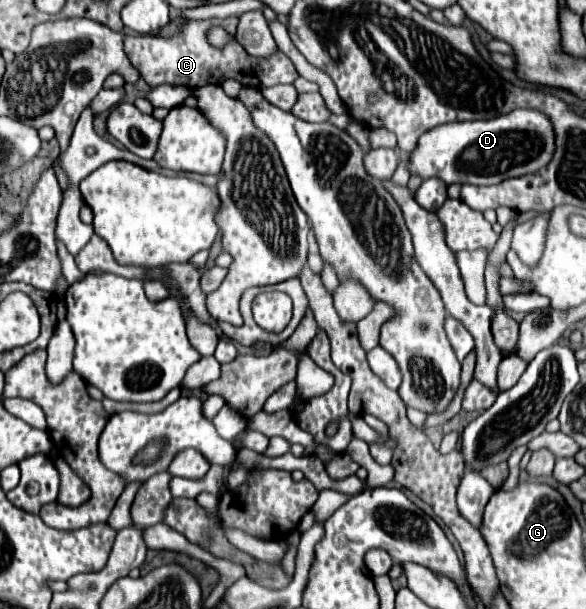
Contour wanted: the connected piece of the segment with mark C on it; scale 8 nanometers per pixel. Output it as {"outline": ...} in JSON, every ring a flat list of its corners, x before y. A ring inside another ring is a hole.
{"outline":[[210,18,210,20,188,20,178,36,174,38,158,38,158,36,138,36,138,34,126,34,124,36,124,52,130,58,132,66,140,72,140,76,146,80,148,86,160,86,160,84,174,84,174,86,186,86,186,88,200,88,206,84,222,84,224,80,236,80,242,86,254,86,254,88,268,88,276,84,292,84,298,78,298,72,292,64,292,60,276,50,272,56,256,58,250,56,242,46,236,42,230,42,224,48,214,48,206,40,206,30,210,26,224,26,230,34,236,32,238,18]]}

